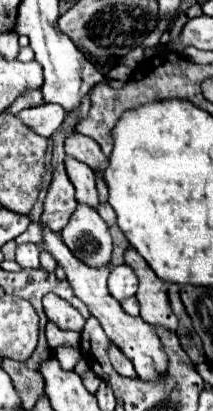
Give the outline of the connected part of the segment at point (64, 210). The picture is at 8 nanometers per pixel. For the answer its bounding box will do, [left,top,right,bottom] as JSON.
[40,116,78,232]

